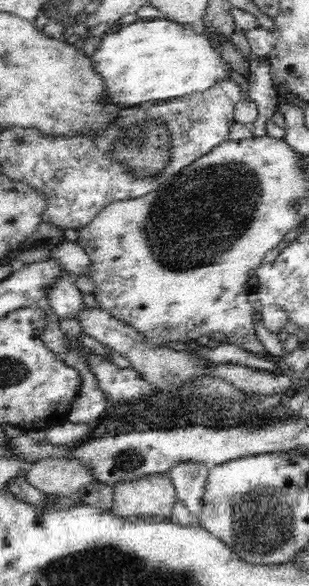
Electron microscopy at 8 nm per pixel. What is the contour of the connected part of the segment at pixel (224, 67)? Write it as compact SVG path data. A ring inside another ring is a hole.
M160 18L138 20L134 24L120 27L117 31L108 33L98 49L90 56L94 70L106 86L106 98L114 106L134 106L142 102L158 103L172 98L181 98L188 94L196 94L214 86L218 81L229 79L229 64L221 51L200 32L194 32L191 26L178 24L173 20Z

